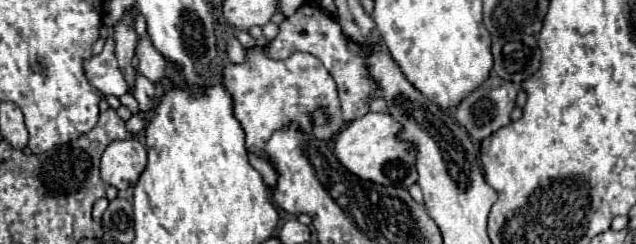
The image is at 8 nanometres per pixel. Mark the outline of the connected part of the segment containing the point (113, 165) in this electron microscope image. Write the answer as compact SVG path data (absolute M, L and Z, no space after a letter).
M124 139L110 143L100 161L100 175L104 183L116 189L132 187L146 169L146 147L138 139Z

